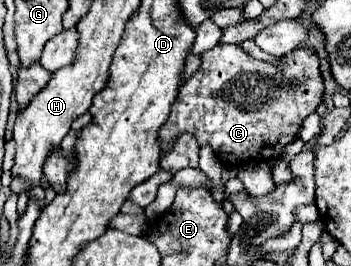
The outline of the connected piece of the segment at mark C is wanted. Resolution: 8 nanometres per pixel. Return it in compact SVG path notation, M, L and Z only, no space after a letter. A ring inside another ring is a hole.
M219 44L217 48L201 54L199 70L181 84L179 94L171 106L171 114L157 132L161 142L161 156L165 156L169 148L173 148L175 140L187 132L197 138L201 148L209 146L225 168L233 168L249 160L275 160L283 154L287 144L299 138L303 120L323 102L323 90L325 84L319 68L319 56L309 46L295 48L293 52L285 54L277 66L251 58L241 46Z

